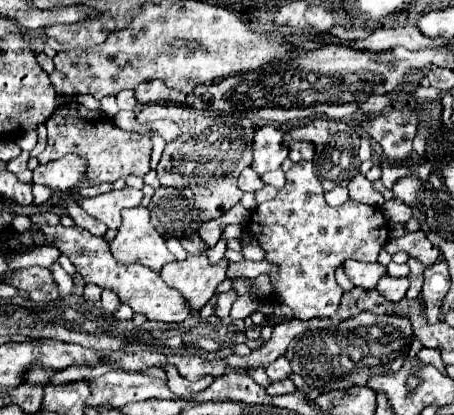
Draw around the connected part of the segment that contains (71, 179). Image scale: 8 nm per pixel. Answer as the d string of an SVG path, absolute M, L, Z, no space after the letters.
M67 154L59 160L53 160L45 166L37 166L33 170L33 184L49 186L57 192L71 190L85 174L85 160L75 154Z

